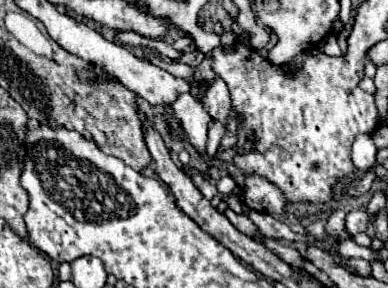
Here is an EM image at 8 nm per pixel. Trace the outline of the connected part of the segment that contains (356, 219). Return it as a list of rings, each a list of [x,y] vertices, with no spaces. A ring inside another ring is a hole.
[[[350,211],[350,213],[346,213],[346,229],[352,235],[356,235],[360,231],[366,231],[366,225],[368,225],[366,211]]]

